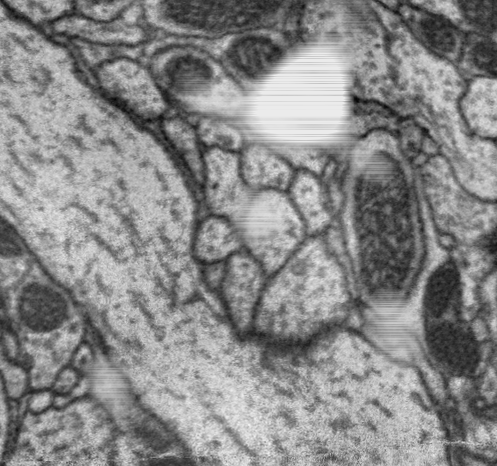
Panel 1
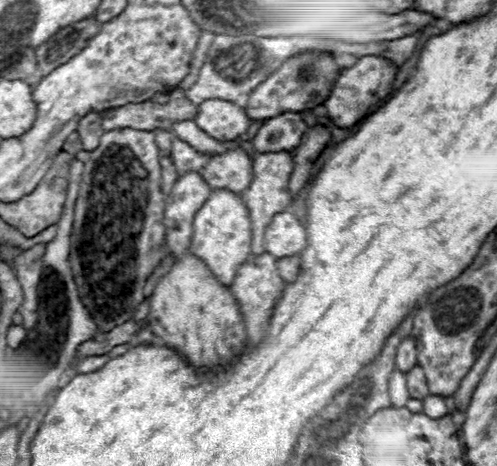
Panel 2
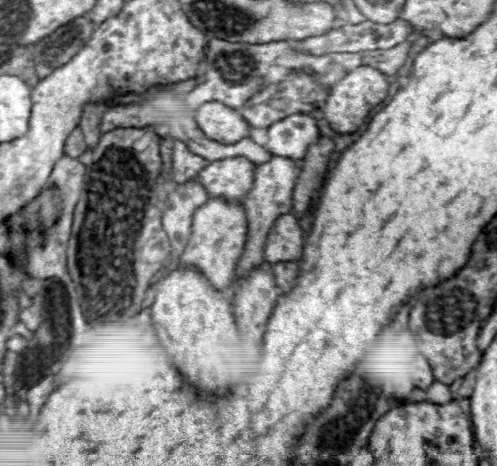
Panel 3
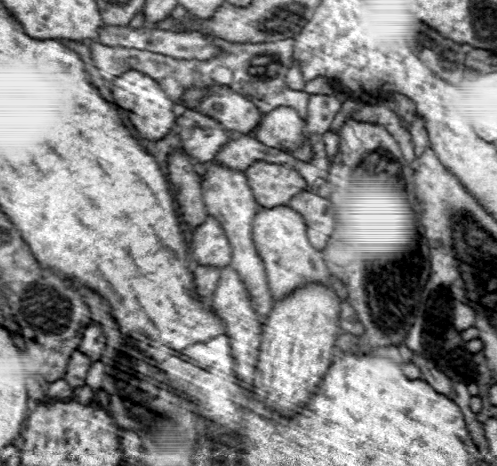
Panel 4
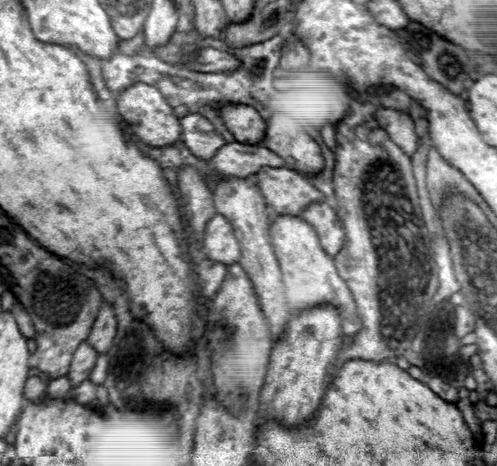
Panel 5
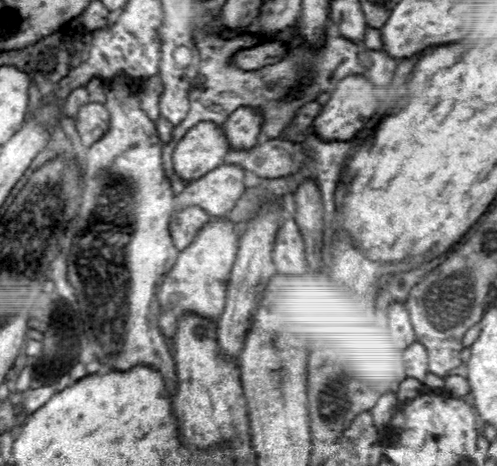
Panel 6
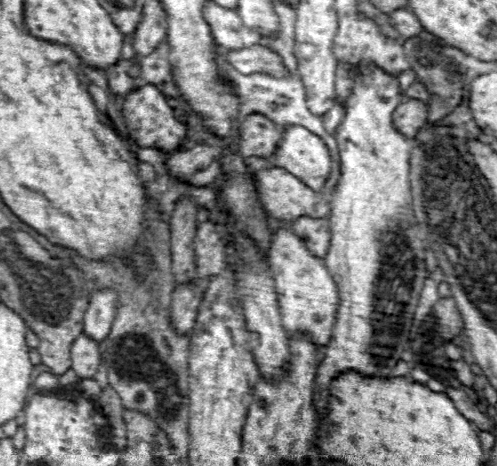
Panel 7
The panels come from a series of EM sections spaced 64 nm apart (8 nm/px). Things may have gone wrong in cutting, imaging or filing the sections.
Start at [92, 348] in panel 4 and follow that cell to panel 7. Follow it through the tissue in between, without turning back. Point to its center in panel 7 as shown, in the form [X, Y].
[102, 305]

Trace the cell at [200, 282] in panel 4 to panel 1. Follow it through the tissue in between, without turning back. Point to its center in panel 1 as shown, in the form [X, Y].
[213, 273]

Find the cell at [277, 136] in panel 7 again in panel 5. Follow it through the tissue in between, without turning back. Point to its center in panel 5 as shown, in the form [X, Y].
[244, 122]

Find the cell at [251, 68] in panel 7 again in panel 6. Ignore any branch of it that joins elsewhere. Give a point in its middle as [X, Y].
[256, 58]

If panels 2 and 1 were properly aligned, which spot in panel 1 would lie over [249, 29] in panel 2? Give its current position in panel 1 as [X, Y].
[247, 28]

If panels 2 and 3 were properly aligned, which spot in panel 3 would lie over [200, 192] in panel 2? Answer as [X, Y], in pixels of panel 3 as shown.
[202, 191]

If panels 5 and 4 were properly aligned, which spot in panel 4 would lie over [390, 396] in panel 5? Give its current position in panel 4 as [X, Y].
[388, 399]

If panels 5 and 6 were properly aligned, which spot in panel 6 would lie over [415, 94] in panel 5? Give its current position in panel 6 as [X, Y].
[79, 91]

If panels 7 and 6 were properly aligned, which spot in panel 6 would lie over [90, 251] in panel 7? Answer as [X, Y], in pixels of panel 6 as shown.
[404, 253]

